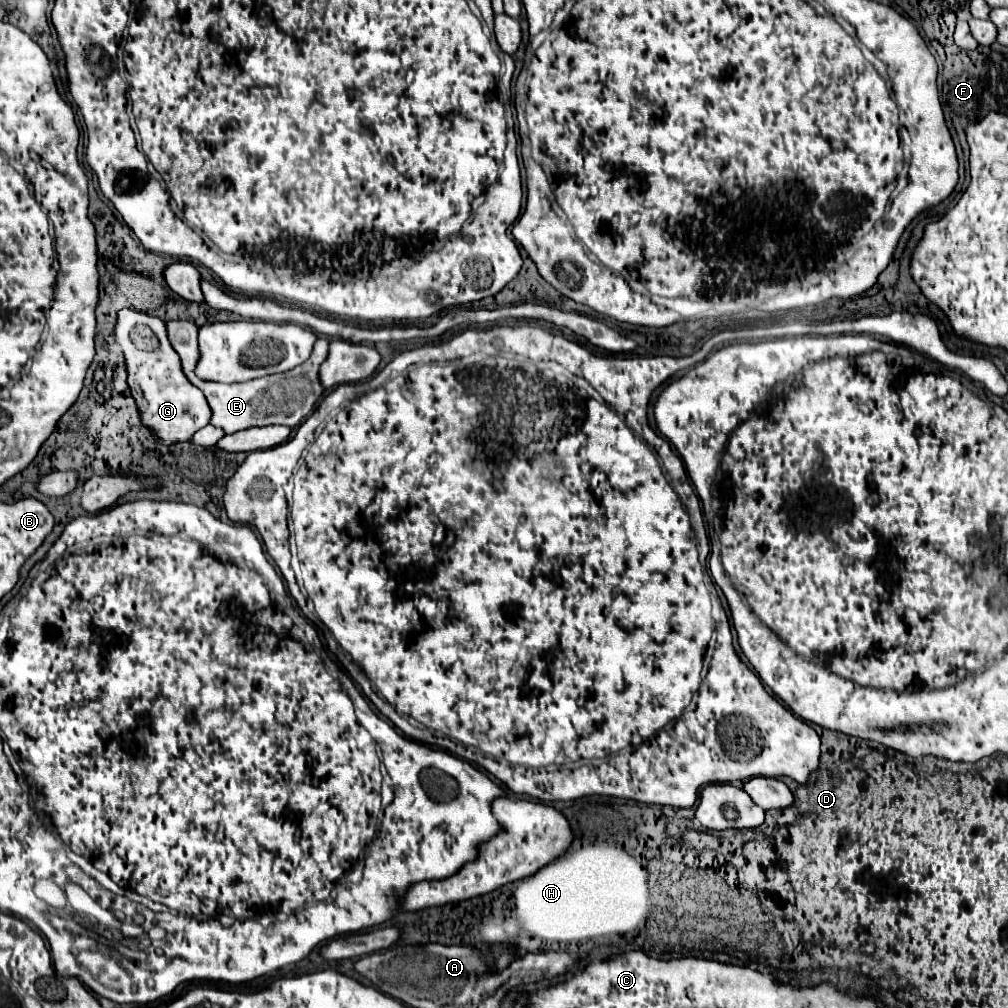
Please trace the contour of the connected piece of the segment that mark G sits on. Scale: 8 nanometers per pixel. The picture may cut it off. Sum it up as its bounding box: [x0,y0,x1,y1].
[115,309,211,445]

